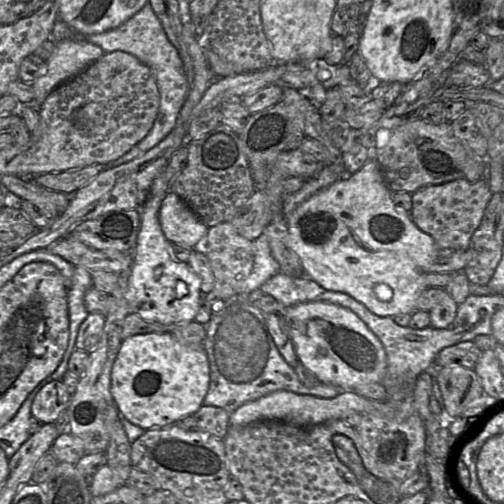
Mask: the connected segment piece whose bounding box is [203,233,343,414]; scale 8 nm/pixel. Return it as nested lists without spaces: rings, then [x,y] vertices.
[[[264,233],[253,241],[253,252],[253,268],[243,284],[242,292],[222,302],[205,325],[204,349],[209,363],[210,382],[203,405],[220,407],[230,414],[249,401],[279,390],[320,398],[338,396],[343,392],[339,387],[322,382],[307,387],[299,380],[295,369],[279,353],[261,310],[247,301],[250,292],[259,289],[268,279],[281,272]]]

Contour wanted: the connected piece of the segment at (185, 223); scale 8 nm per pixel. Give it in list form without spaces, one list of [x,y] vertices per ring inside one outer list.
[[[168,192],[159,209],[159,223],[169,242],[189,248],[203,244],[208,227],[174,193]]]

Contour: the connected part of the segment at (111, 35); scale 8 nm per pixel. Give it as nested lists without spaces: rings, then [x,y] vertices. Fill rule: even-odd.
[[[145,4],[131,18],[114,29],[88,36],[77,35],[77,39],[85,40],[99,46],[104,53],[122,51],[131,54],[138,58],[142,63],[146,64],[156,77],[160,102],[152,128],[141,141],[135,144],[123,156],[105,165],[108,165],[108,167],[115,167],[127,163],[156,146],[173,129],[189,91],[189,84],[183,61],[176,47],[167,38],[166,33],[150,4]]]

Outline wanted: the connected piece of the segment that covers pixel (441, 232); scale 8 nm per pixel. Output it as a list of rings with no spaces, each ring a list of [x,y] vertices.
[[[458,179],[422,187],[411,196],[410,218],[422,232],[432,237],[437,245],[439,258],[444,258],[454,252],[467,250],[473,233],[481,223],[492,193],[483,179],[476,182]]]

